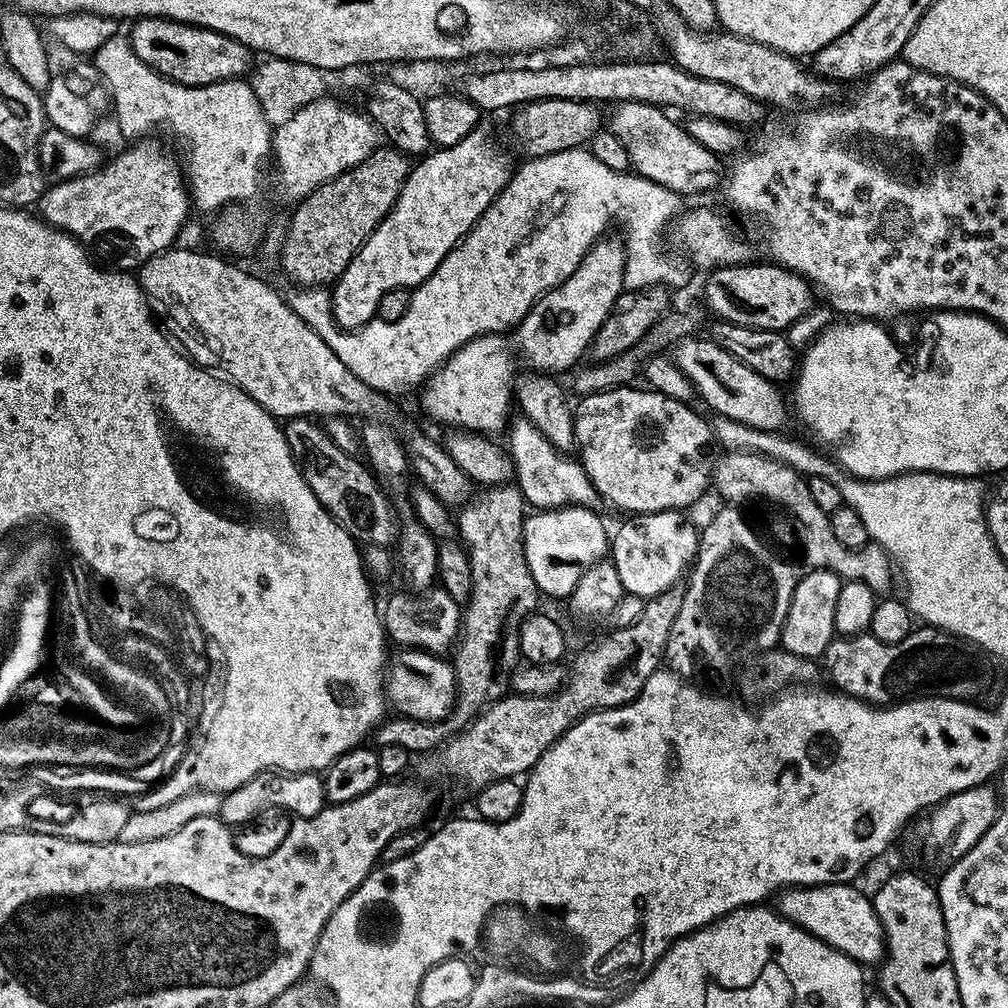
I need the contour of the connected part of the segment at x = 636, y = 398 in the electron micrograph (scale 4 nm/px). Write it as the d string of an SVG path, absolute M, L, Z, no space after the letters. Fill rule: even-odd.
M644 386L636 387L611 388L585 396L575 405L578 459L597 493L603 499L605 496L614 507L625 508L628 514L688 510L712 484L712 425L688 408L685 401L666 398L666 394L658 394Z

